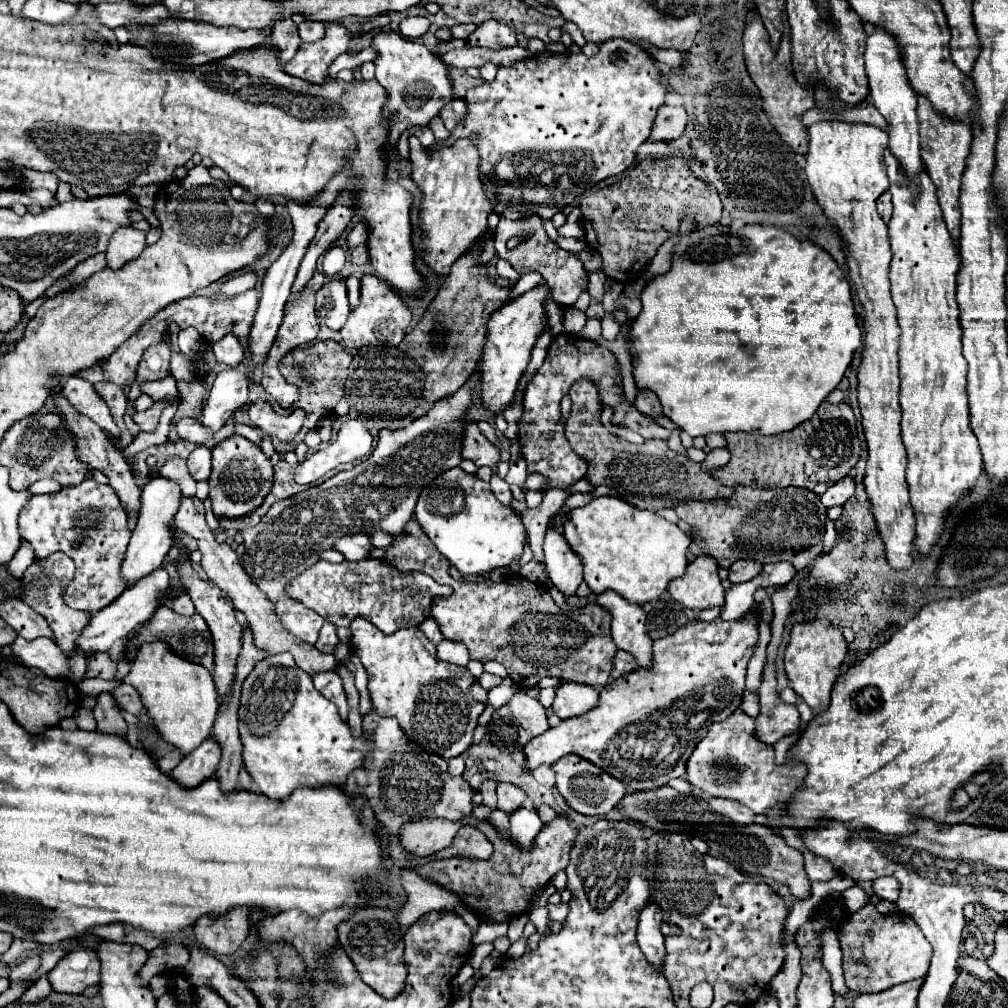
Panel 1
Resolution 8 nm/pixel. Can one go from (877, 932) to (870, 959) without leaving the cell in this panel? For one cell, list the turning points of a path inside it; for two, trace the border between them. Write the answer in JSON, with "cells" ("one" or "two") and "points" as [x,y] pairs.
{"cells":"one","points":[[873,953]]}

